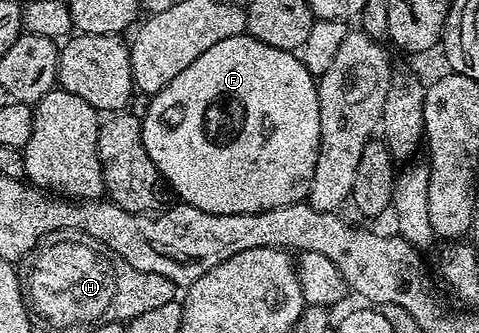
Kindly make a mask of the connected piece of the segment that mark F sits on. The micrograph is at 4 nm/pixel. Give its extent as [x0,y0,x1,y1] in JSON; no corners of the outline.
[141,34,320,214]

